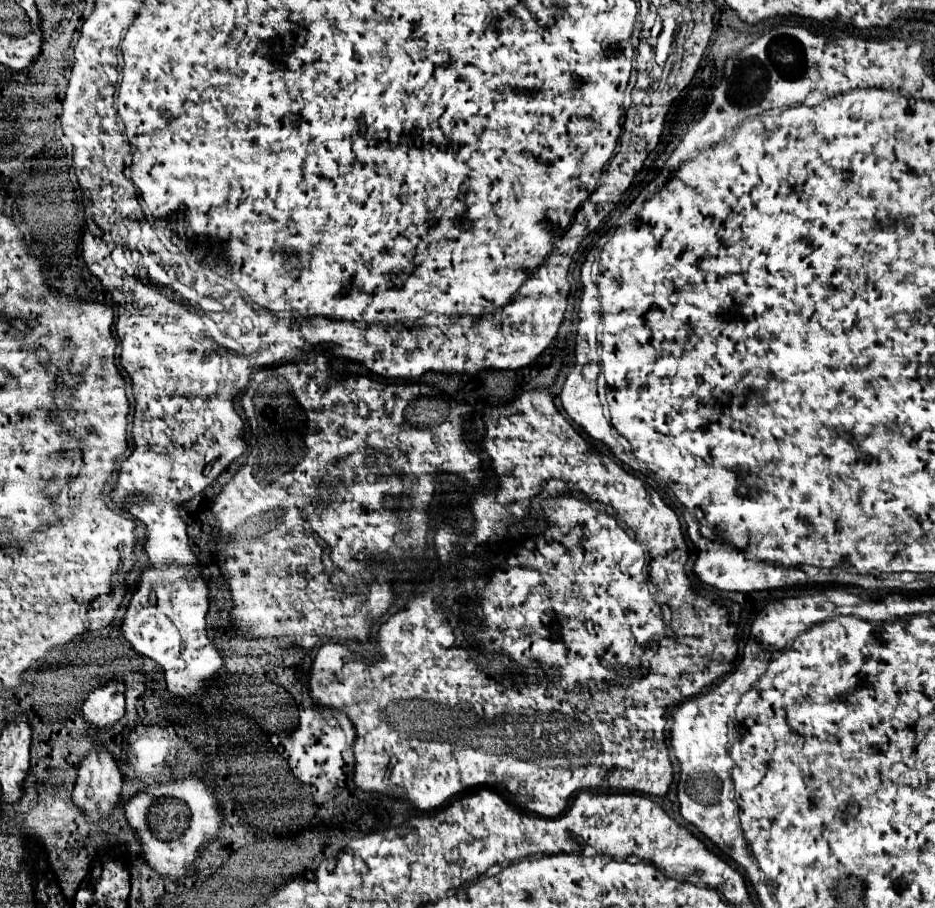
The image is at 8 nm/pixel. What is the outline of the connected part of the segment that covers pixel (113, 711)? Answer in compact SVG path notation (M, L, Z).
M107 681L89 693L83 705L83 717L95 727L105 727L125 715L125 685L123 681Z

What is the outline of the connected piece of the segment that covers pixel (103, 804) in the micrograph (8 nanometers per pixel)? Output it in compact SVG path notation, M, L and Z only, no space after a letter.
M97 743L79 763L79 773L77 773L77 781L75 781L71 799L91 819L101 819L103 815L109 815L113 811L113 807L119 803L121 787L123 787L123 777L119 773L119 767L117 767L111 751L107 749L107 745Z

